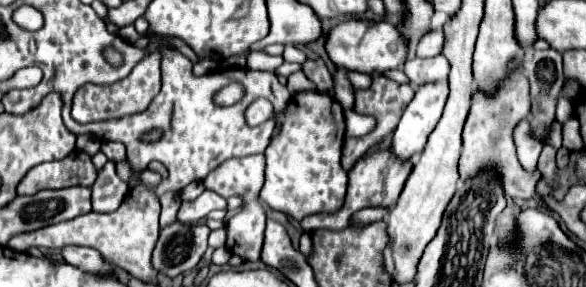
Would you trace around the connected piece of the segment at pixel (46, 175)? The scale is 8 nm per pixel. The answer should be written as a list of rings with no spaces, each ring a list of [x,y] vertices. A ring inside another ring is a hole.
[[[74,150],[62,160],[40,164],[32,168],[18,184],[16,194],[36,194],[44,188],[68,188],[68,186],[92,186],[96,180],[96,168],[86,152]]]

